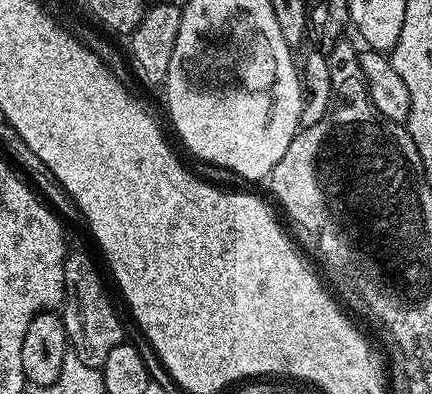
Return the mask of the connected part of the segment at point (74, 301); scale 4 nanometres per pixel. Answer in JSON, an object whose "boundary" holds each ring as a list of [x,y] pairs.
{"boundary":[[[73,250],[64,258],[64,302],[62,304],[64,331],[68,335],[70,350],[85,365],[101,368],[114,345],[125,342],[120,315],[104,288],[104,279],[96,263],[88,255]]]}

